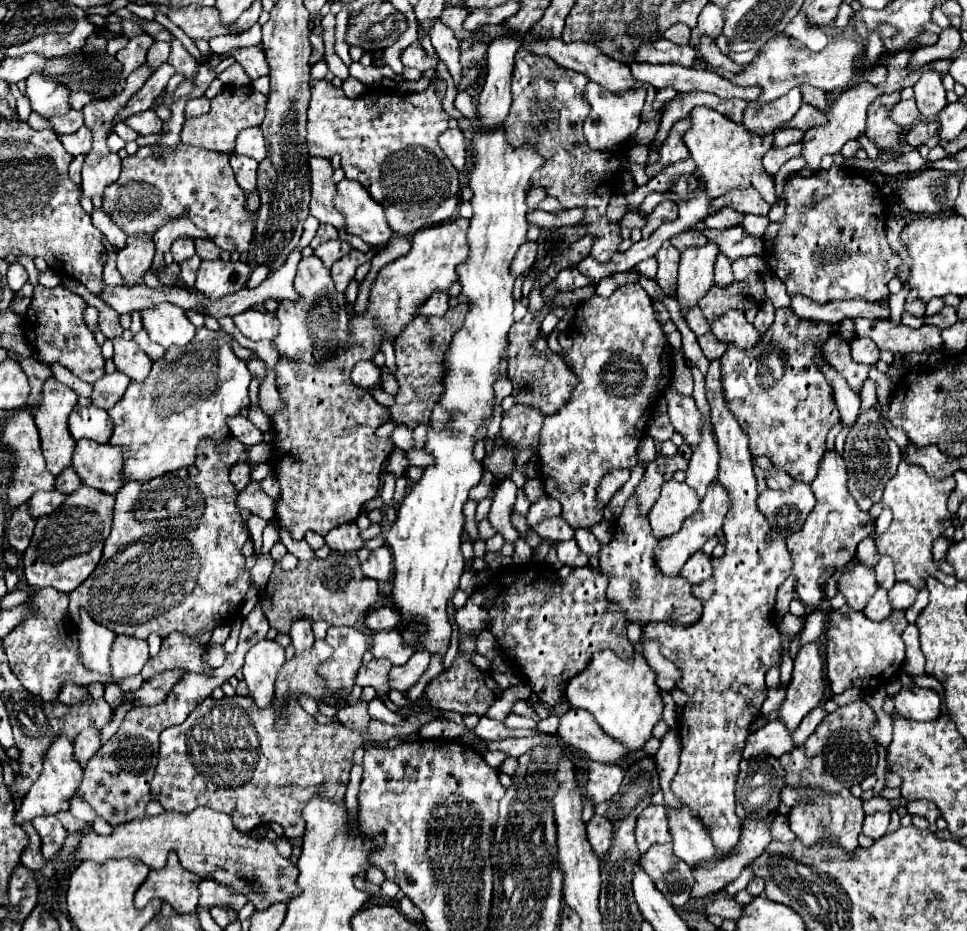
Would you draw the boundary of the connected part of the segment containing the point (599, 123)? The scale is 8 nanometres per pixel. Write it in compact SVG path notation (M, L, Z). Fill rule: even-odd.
M590 81L584 91L584 97L590 103L590 115L584 121L584 137L588 141L588 147L598 151L620 149L640 125L640 111L644 107L644 97L646 97L644 87L636 91L624 91L624 95L612 95L596 82Z

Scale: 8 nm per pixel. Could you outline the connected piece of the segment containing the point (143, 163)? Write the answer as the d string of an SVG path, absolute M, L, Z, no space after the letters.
M180 143L178 147L158 149L140 147L122 161L122 173L104 193L102 209L110 213L126 235L154 235L170 219L190 217L204 229L216 247L228 253L248 251L254 237L254 217L246 209L246 193L236 183L230 153L208 151Z

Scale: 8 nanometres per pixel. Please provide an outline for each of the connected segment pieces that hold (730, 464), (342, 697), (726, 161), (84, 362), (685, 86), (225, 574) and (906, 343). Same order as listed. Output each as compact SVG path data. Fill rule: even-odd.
M720 359L710 363L706 373L706 399L712 411L712 425L714 435L718 437L720 447L720 471L718 481L728 487L732 509L728 519L724 521L724 537L726 537L726 553L722 559L714 559L714 577L708 583L694 585L694 595L702 601L702 617L694 625L681 627L669 625L665 622L650 622L643 627L642 643L656 641L660 643L660 653L672 661L680 671L682 677L678 679L678 687L688 695L688 703L682 709L682 753L680 753L680 767L676 777L672 779L672 793L680 797L692 811L696 811L698 819L708 827L714 845L730 853L742 835L742 819L734 811L734 785L738 777L738 763L740 763L740 749L746 743L750 733L752 721L760 715L760 707L766 699L766 685L764 675L770 667L780 661L782 655L782 635L776 631L772 623L774 615L774 599L776 589L786 581L790 575L790 555L786 549L786 541L782 535L774 533L768 525L766 517L760 513L756 499L756 475L752 471L752 453L748 451L748 435L738 425L736 417L728 409L728 403L722 395L722 365Z
M330 627L328 635L326 635L326 643L334 649L334 655L328 663L324 663L324 667L320 667L320 675L324 675L324 679L328 679L328 687L332 689L328 699L324 699L330 705L352 705L360 699L360 687L356 685L356 673L358 667L362 663L362 655L370 649L368 643L368 635L364 635L360 629L356 627Z
M694 107L688 119L690 129L684 133L682 141L696 161L700 183L710 197L722 197L736 187L754 187L764 197L764 201L770 205L776 203L774 179L762 167L762 157L772 147L772 135L754 135L746 131L744 125L730 121L710 107Z
M58 285L54 289L36 287L36 299L30 303L30 319L34 321L34 329L40 337L28 337L30 345L38 353L38 361L42 363L62 363L66 369L70 369L76 377L82 381L94 383L104 375L104 357L100 351L100 345L96 343L94 335L82 321L82 311L86 303L80 295L68 291L66 287ZM34 305L34 309L32 309Z
M632 63L632 77L644 83L652 83L656 89L672 87L678 93L686 91L708 91L722 99L752 99L756 95L756 87L752 91L740 91L740 87L722 79L720 75L704 69L686 69L676 65L652 65L652 63Z
M236 437L222 445L206 439L200 443L200 459L196 459L194 467L164 473L146 483L124 483L116 495L114 525L110 537L104 541L102 559L94 573L70 593L68 613L74 623L80 621L80 609L84 609L96 623L116 635L148 639L150 633L156 633L166 639L174 631L194 637L200 631L226 625L232 615L238 615L252 587L252 579L250 569L246 569L246 557L242 555L248 533L242 527L242 517L236 507L238 491L230 483L228 471L234 463L244 461L244 447Z
M854 319L856 335L870 337L878 349L886 349L892 353L908 355L908 353L922 353L928 349L938 349L944 345L942 329L936 325L924 325L920 329L910 329L906 325L894 325L882 319Z

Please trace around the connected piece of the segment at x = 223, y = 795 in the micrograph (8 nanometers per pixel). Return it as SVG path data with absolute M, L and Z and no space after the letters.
M248 697L204 699L204 703L200 703L200 707L188 715L180 727L170 727L160 735L160 757L152 779L152 799L166 811L188 813L196 807L208 807L228 813L244 831L252 831L266 823L278 823L292 847L302 847L302 809L314 795L332 803L344 803L352 753L358 745L364 745L366 733L352 731L338 721L320 725L302 707L292 707L292 723L280 731L280 735L276 735L274 721L276 715L272 707L260 711Z

